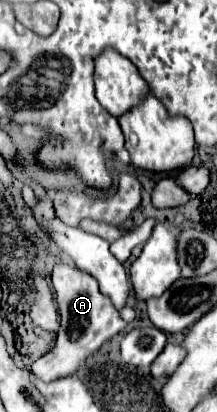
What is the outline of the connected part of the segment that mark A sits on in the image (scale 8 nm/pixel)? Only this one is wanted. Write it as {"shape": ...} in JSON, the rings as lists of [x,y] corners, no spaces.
{"shape":[[[60,262],[54,264],[50,280],[58,302],[60,328],[56,332],[56,346],[46,356],[38,358],[30,368],[32,374],[42,382],[54,382],[58,378],[72,376],[90,354],[94,354],[106,340],[110,340],[128,326],[124,320],[120,320],[116,308],[112,306],[112,300],[100,292],[98,282],[92,274]]]}

